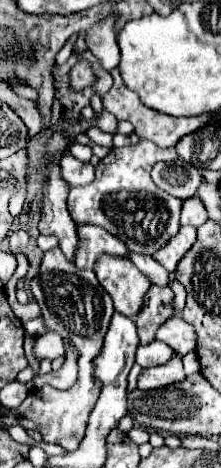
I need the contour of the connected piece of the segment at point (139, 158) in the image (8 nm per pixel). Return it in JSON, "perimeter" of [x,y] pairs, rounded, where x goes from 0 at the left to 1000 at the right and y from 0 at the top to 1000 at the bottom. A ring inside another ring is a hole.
{"perimeter":[[[629,301],[593,314],[502,318],[502,327],[448,344],[430,387],[394,400],[339,400],[312,408],[303,447],[339,481],[448,481],[484,498],[520,502],[575,524],[584,536],[692,545],[810,498],[810,459],[828,429],[719,408],[683,382],[683,361],[710,346],[792,344],[783,314],[719,314],[692,301]]]}

